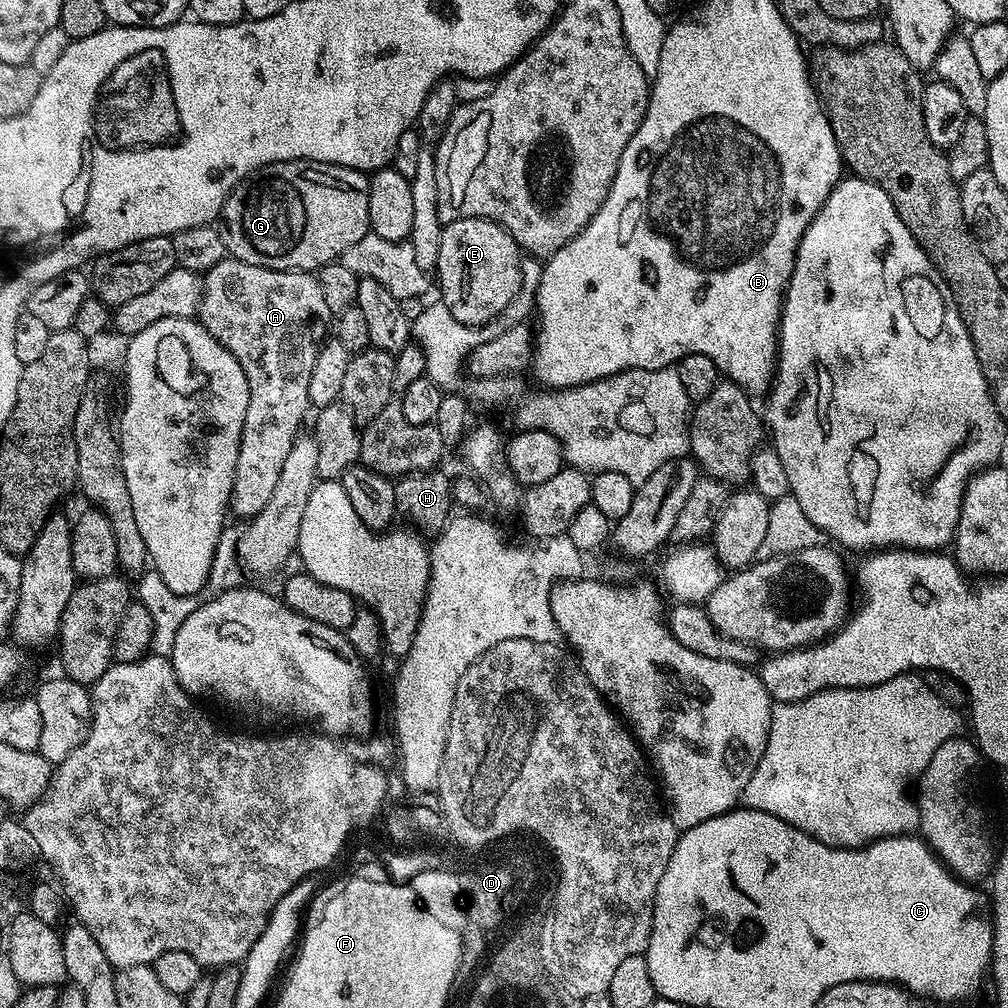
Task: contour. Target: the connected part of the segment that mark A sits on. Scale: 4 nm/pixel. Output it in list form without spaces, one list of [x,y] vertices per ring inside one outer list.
[[[221,258],[218,266],[214,266],[209,272],[203,273],[202,279],[204,282],[204,293],[200,299],[198,319],[203,324],[204,329],[217,342],[222,346],[226,346],[226,350],[230,350],[230,354],[234,354],[234,358],[238,358],[238,362],[246,374],[246,382],[250,386],[250,402],[246,406],[246,422],[242,426],[242,438],[240,439],[240,449],[238,450],[238,466],[234,470],[234,486],[232,487],[230,508],[233,513],[236,511],[238,515],[244,516],[243,518],[251,518],[259,514],[262,506],[266,506],[266,502],[270,502],[270,494],[274,494],[274,486],[278,482],[278,474],[282,474],[282,462],[286,462],[286,454],[290,454],[290,446],[301,431],[300,423],[303,422],[304,415],[310,412],[308,402],[310,373],[314,370],[314,358],[318,356],[320,345],[324,343],[329,335],[330,313],[326,306],[326,298],[322,298],[322,286],[319,279],[310,272],[275,272],[262,266],[250,266],[250,262]]]

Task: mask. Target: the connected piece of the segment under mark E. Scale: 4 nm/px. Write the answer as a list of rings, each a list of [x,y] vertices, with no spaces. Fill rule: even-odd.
[[[462,218],[442,227],[442,242],[438,242],[438,262],[434,276],[440,279],[439,299],[450,310],[450,314],[458,322],[480,330],[483,324],[500,316],[512,304],[512,299],[520,292],[520,256],[522,249],[514,242],[514,238],[500,224],[482,218]]]

